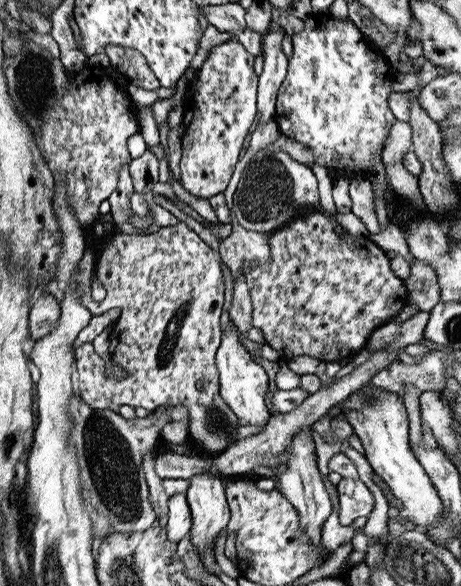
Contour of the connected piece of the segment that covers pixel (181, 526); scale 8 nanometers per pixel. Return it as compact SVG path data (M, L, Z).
M178 493L168 499L168 513L166 513L166 533L168 541L178 543L182 537L190 535L192 529L192 513L186 501L186 493Z

